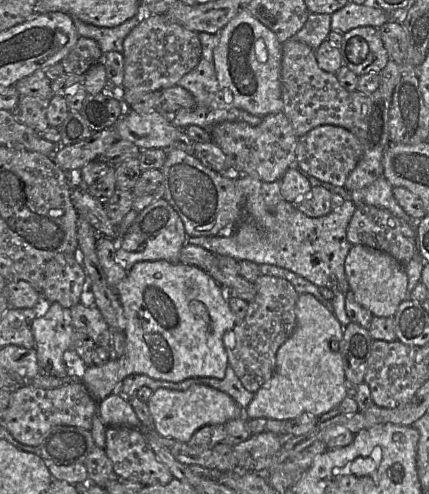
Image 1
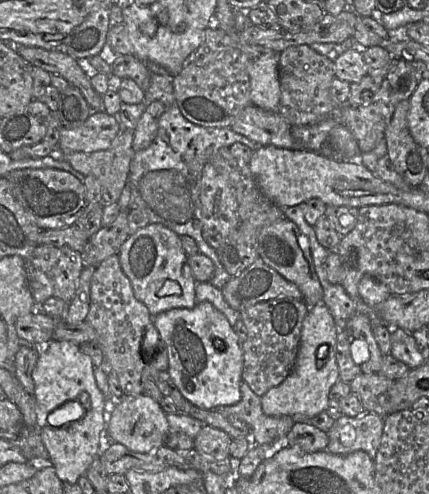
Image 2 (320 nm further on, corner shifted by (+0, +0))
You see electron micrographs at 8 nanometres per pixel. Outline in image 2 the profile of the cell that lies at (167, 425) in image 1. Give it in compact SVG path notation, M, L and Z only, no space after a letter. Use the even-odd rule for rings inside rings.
M146 393L140 395L124 395L114 403L109 403L106 434L110 442L122 444L138 453L151 453L166 446L170 432L167 414L160 404Z

